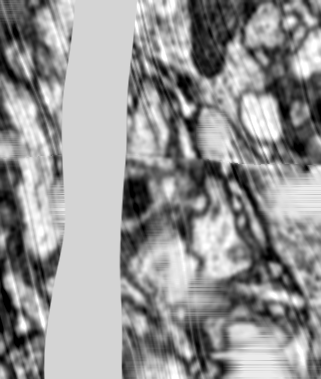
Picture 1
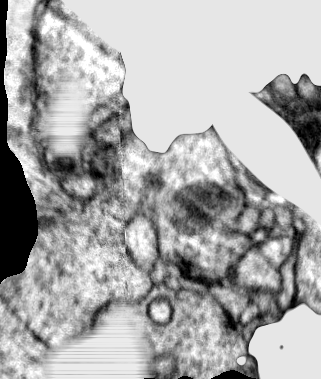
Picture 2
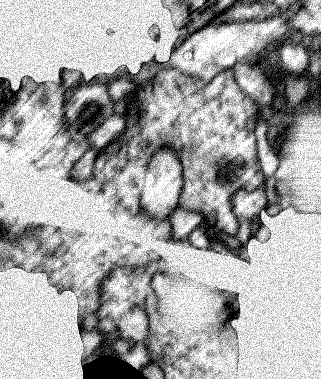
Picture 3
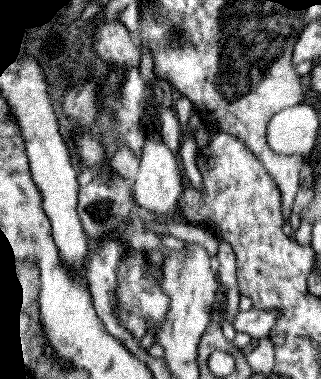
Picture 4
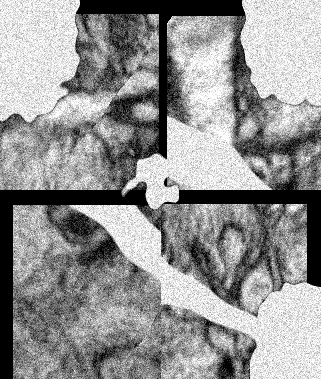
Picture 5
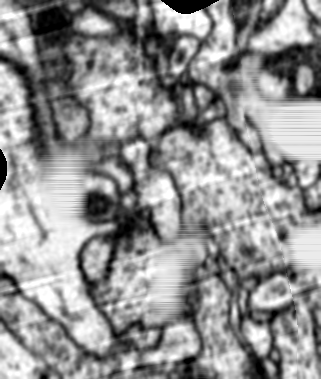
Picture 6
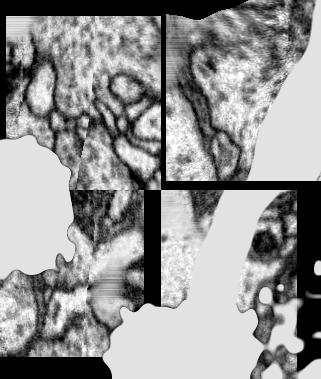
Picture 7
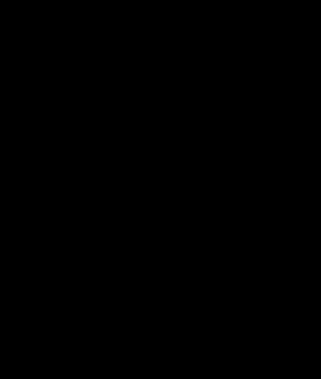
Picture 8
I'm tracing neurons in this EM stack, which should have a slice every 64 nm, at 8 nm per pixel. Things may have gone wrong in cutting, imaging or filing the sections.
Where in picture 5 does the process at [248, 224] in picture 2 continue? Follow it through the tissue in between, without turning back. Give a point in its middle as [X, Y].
[233, 247]

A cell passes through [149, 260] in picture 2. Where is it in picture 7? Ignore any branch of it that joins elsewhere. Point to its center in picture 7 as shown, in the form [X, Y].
[43, 77]

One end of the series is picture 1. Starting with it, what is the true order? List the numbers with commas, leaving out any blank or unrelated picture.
1, 4, 6, 7, 5, 3, 2

